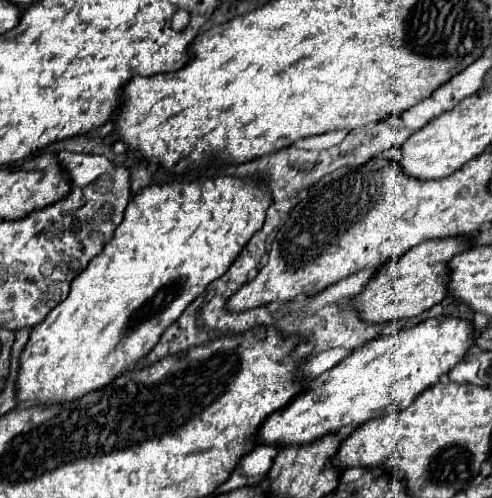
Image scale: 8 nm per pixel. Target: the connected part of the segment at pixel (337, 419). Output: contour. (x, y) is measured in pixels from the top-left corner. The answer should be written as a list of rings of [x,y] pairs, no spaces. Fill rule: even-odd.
[[[438,316],[394,336],[366,342],[340,364],[310,380],[286,408],[270,414],[258,430],[258,444],[308,444],[344,426],[360,426],[366,420],[410,406],[420,392],[464,360],[474,344],[472,334],[472,322],[456,316]]]

